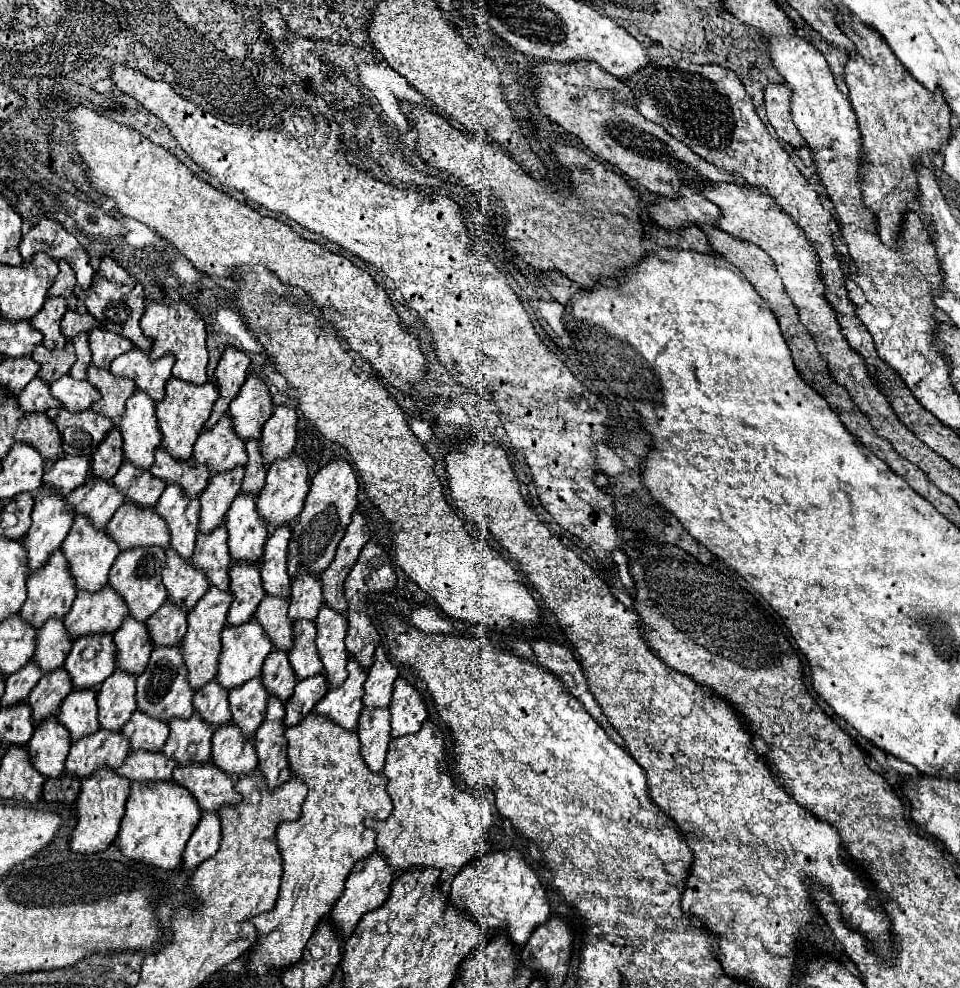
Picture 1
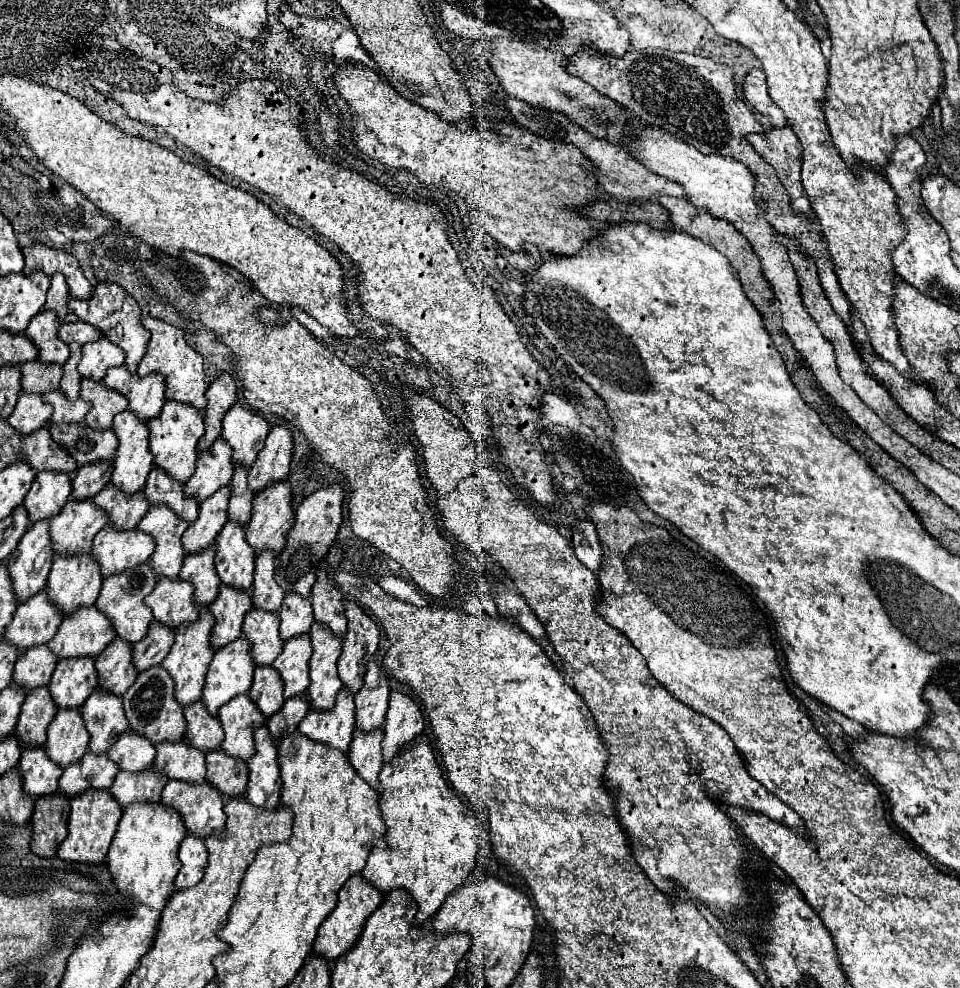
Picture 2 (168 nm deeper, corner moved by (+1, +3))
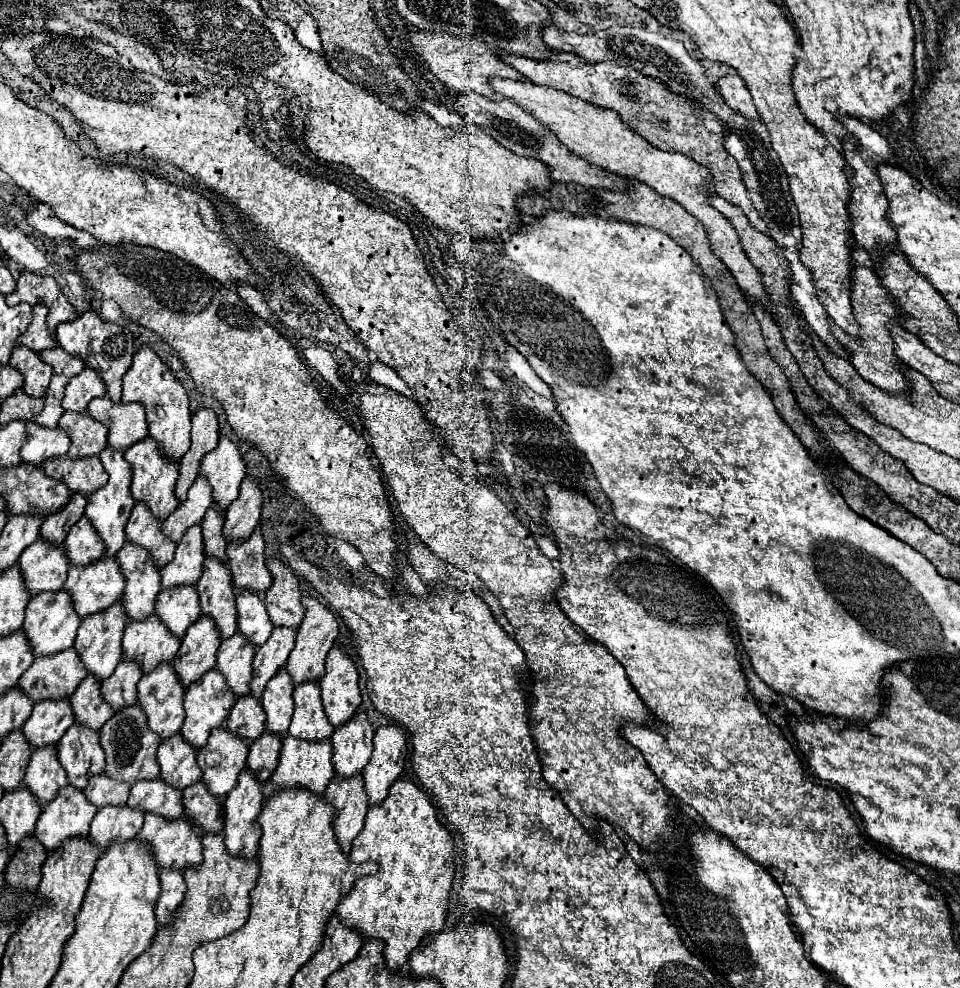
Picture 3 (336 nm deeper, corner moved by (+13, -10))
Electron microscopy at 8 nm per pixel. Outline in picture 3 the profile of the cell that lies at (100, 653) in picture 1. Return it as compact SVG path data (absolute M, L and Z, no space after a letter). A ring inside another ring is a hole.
M68 699L42 701L34 705L30 719L24 723L22 733L32 747L58 745L60 737L74 723L72 707Z

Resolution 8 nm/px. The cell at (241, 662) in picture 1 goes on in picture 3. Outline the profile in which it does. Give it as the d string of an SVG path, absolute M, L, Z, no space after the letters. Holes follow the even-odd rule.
M212 669L204 675L204 679L192 683L188 689L186 689L186 695L184 695L184 711L186 711L186 719L184 719L184 725L182 725L182 737L186 743L190 743L192 747L200 749L206 745L208 737L210 737L210 731L214 731L216 727L220 727L230 709L234 705L234 695L230 691L230 687L226 685L222 673L218 669Z

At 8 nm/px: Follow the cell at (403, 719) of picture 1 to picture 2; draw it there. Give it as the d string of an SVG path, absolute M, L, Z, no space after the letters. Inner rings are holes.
M392 690L390 706L384 720L384 740L382 740L384 762L390 762L396 756L396 752L408 740L418 736L422 730L424 730L424 716L418 704L410 696Z

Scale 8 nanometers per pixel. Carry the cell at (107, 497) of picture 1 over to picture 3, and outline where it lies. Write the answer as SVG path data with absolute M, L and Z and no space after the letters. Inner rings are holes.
M40 539L26 547L18 559L18 567L32 597L48 591L60 591L68 575L68 559L64 557L64 547L56 547Z

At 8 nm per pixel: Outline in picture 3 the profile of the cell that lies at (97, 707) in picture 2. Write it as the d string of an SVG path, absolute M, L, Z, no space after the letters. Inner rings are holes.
M74 723L58 743L58 761L66 771L68 783L76 789L84 789L88 779L102 773L106 765L100 733Z

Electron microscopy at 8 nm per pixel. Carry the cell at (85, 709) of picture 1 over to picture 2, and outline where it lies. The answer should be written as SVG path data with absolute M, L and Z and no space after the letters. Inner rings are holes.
M58 710L54 722L48 726L48 756L60 764L68 766L70 762L80 760L88 750L88 730L84 730L84 720L78 710Z

